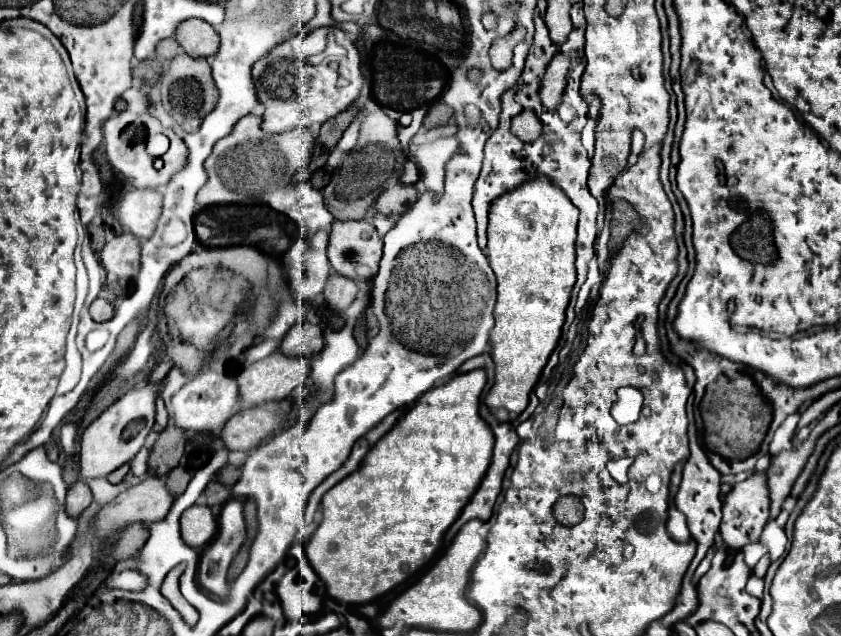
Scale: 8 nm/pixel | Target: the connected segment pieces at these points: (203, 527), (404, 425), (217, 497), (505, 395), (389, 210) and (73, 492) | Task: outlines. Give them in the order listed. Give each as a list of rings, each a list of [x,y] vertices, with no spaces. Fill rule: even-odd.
[[[190,506],[180,520],[182,538],[192,548],[206,548],[216,534],[216,518],[208,506]]]
[[[472,370],[456,374],[446,384],[422,394],[412,410],[366,454],[360,468],[324,494],[324,520],[312,534],[306,552],[310,566],[336,602],[366,604],[402,584],[436,554],[444,532],[460,516],[490,466],[492,430],[478,416],[484,384],[486,372]]]
[[[210,482],[204,490],[204,496],[206,496],[208,506],[222,506],[224,502],[228,502],[230,490],[226,486],[222,486],[220,482]]]
[[[532,178],[532,180],[524,182],[524,186],[520,186],[520,190],[512,190],[512,194],[504,194],[504,198],[498,198],[492,204],[492,214],[490,214],[490,222],[488,222],[488,260],[490,260],[490,266],[492,266],[494,274],[496,274],[496,278],[498,278],[498,300],[496,300],[496,308],[494,308],[496,324],[494,324],[492,332],[490,332],[490,346],[492,346],[490,356],[492,356],[494,364],[496,364],[496,382],[494,382],[494,388],[490,388],[490,392],[484,398],[484,404],[490,410],[506,408],[512,416],[518,416],[528,406],[528,396],[530,396],[532,388],[536,386],[536,382],[540,378],[540,372],[546,366],[552,350],[558,344],[560,330],[562,330],[562,324],[564,324],[564,318],[566,318],[566,306],[570,302],[570,292],[572,292],[572,286],[576,282],[576,268],[574,268],[574,262],[572,262],[572,246],[576,242],[576,222],[578,222],[576,206],[572,206],[568,202],[568,198],[564,198],[564,194],[560,194],[560,190],[556,190],[544,178]]]
[[[396,184],[384,190],[374,206],[380,214],[404,214],[416,200],[418,190],[414,184]]]
[[[76,480],[66,494],[66,512],[72,518],[80,516],[80,510],[86,510],[92,504],[92,492],[84,480]]]

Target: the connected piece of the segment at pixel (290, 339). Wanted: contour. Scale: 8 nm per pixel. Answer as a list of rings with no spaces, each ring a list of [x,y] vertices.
[[[306,320],[298,322],[282,340],[280,352],[288,356],[306,356],[312,358],[324,348],[322,326],[314,326]]]

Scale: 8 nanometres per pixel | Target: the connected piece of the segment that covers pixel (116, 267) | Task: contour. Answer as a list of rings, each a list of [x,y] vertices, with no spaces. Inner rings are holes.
[[[124,232],[114,236],[102,250],[104,268],[116,278],[132,278],[140,270],[140,240]]]

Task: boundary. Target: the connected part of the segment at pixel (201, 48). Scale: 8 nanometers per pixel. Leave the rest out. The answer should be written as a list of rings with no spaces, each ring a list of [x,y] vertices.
[[[186,20],[176,30],[176,40],[192,58],[214,56],[220,48],[220,38],[216,30],[204,20]]]

